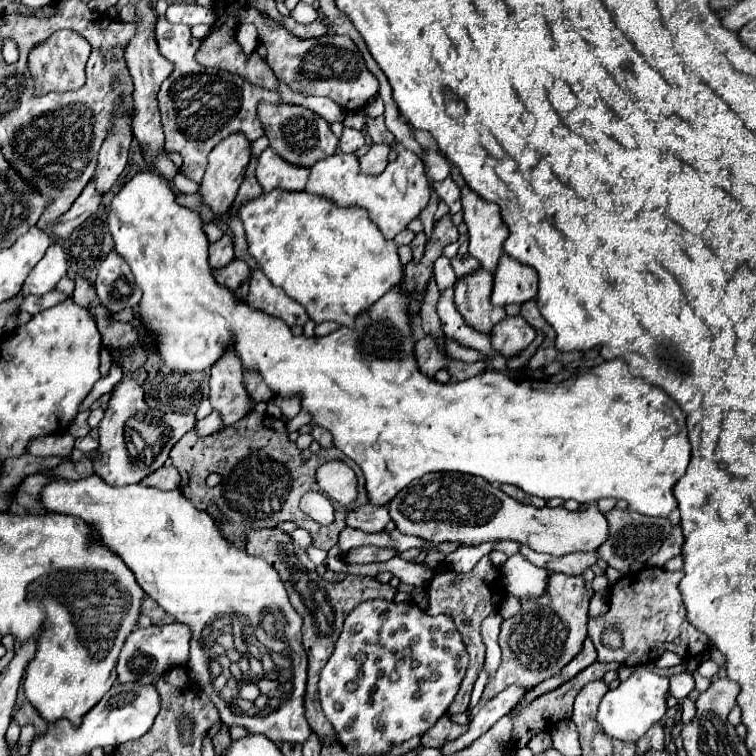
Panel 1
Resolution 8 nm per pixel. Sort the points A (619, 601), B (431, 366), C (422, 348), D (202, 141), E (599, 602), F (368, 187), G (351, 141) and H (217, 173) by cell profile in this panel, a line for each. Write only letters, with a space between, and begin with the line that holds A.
A
B C
D
E
F
G
H

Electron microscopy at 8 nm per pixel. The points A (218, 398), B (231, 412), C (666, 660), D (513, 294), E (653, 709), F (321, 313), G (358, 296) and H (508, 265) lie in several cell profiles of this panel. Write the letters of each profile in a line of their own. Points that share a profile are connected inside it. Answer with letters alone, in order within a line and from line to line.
A B
C
D H
E
F G

